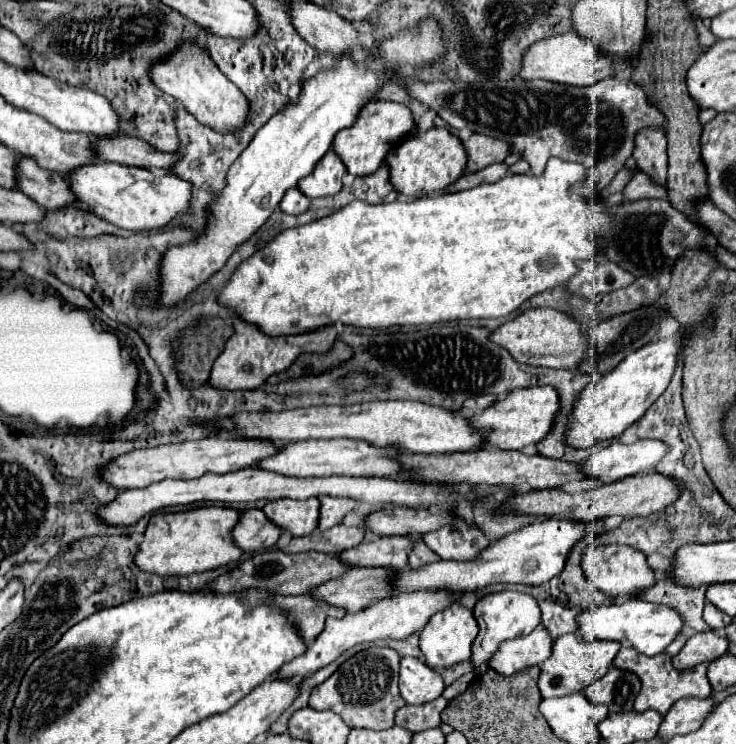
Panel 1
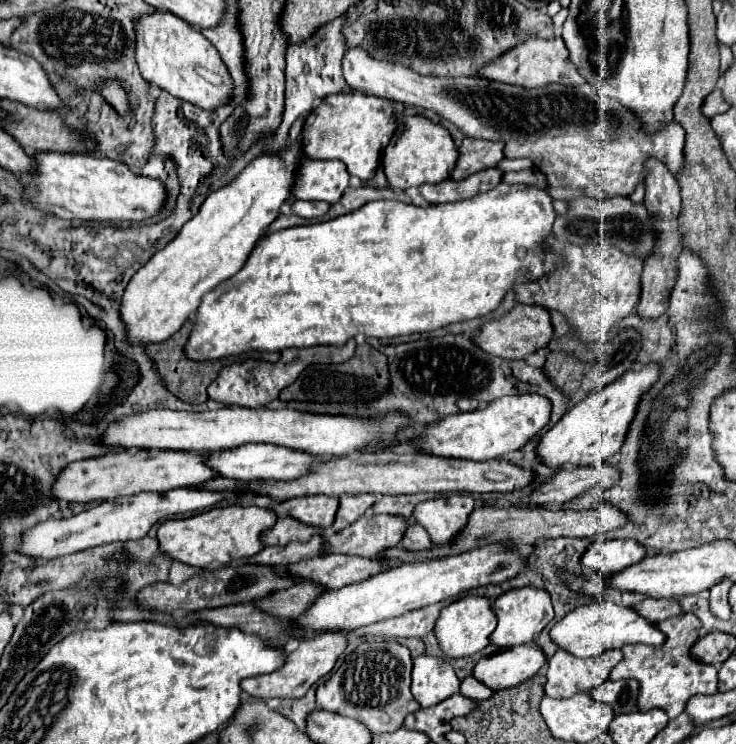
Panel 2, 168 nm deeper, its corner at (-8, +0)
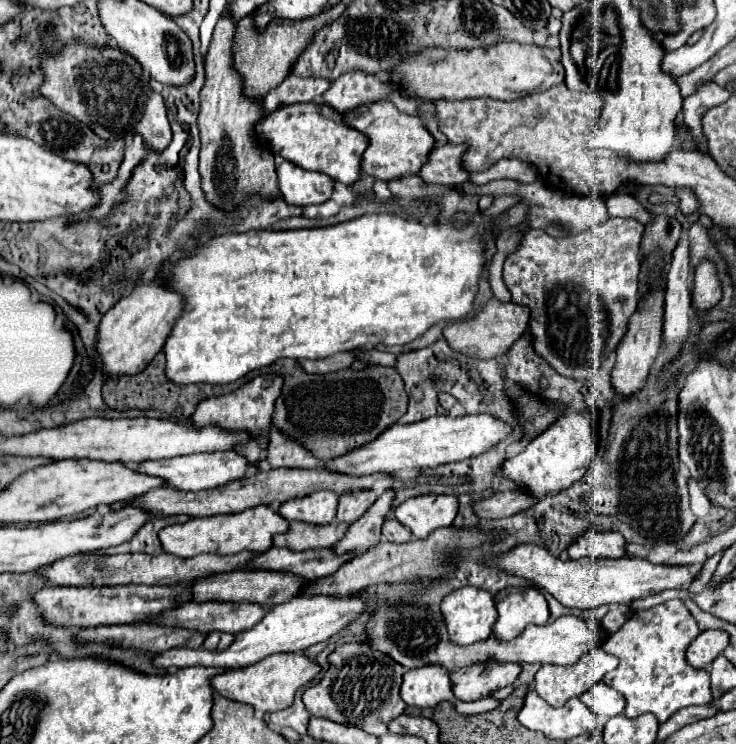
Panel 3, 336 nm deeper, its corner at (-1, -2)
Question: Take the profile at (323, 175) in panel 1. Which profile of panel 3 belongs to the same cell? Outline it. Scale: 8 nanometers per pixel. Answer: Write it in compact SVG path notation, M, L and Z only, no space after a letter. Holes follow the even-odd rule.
M282 162L276 168L278 188L282 198L292 206L310 206L330 200L332 178L320 172L308 172L290 162Z

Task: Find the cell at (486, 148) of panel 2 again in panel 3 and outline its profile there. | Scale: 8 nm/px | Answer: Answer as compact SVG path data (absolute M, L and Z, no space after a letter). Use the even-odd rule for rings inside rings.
M444 144L434 148L420 168L418 176L426 184L440 184L440 186L458 186L468 182L468 172L464 172L460 164L460 156L464 154L464 144Z

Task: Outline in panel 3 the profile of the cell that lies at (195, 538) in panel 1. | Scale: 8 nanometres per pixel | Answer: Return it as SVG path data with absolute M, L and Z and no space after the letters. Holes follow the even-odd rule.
M256 506L252 510L244 510L238 514L212 516L204 520L188 520L184 524L172 524L160 530L160 542L164 552L176 554L180 558L190 558L204 552L216 554L238 554L242 550L248 552L266 552L272 548L272 536L288 532L288 522L274 512L270 506Z

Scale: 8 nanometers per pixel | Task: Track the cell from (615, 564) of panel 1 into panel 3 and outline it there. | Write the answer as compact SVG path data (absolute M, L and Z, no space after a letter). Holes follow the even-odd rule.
M588 528L578 536L572 546L566 548L568 556L572 560L578 558L622 558L626 556L626 540L620 532L600 532L594 528Z

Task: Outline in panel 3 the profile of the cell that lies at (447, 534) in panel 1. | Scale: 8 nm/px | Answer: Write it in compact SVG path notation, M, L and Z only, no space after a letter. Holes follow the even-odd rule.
M424 494L402 502L394 510L394 516L400 524L408 526L412 536L426 538L436 528L452 526L456 512L458 512L456 496Z

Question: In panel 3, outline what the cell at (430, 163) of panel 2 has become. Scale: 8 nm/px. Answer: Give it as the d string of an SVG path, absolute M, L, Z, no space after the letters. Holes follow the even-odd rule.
M378 100L348 110L344 112L344 122L368 138L368 148L362 154L362 170L384 182L406 174L416 174L428 160L434 146L434 138L426 130L424 122L418 116L400 112L390 100Z

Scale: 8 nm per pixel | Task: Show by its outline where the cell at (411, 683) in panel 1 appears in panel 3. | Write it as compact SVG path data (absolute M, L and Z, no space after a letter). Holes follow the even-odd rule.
M424 666L408 670L400 688L400 696L408 706L434 708L442 700L454 700L448 672L440 666Z

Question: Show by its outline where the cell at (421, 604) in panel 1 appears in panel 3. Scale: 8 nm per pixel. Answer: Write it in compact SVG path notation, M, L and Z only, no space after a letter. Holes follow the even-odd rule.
M300 652L272 654L256 664L216 674L212 678L212 688L220 696L226 696L228 700L250 704L256 712L276 712L276 710L288 708L294 702L294 692L300 686L308 684L318 672L320 672L320 666L314 660L306 660L306 656Z

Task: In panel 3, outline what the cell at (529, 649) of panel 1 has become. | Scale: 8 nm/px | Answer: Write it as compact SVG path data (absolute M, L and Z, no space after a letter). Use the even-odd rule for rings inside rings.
M484 664L480 668L462 668L450 676L452 692L462 702L480 700L512 684L520 670L522 668L518 664Z

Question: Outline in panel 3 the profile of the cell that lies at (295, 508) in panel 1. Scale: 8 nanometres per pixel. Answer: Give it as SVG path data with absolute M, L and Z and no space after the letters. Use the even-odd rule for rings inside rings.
M318 490L304 498L288 500L280 506L280 516L286 520L300 520L308 524L330 524L334 522L338 506L338 494L332 490Z

